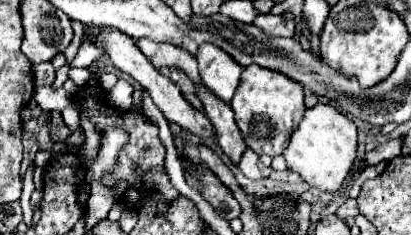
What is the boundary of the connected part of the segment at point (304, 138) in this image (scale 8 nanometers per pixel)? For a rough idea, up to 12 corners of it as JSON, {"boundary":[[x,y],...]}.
{"boundary":[[333,105],[305,111],[283,157],[311,187],[337,191],[357,127]]}

